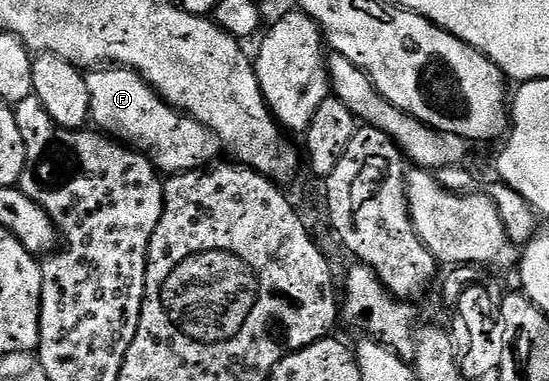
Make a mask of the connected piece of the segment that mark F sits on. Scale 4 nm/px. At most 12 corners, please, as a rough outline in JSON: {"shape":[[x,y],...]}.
{"shape":[[135,69],[85,77],[93,125],[161,173],[193,171],[214,138]]}

